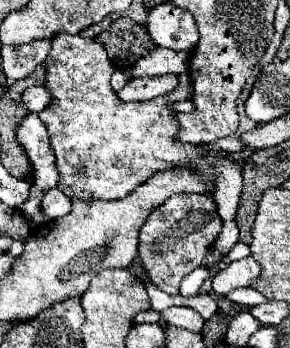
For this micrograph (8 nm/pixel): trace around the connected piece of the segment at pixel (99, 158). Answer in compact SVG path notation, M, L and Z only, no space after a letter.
M59 33L51 39L51 51L45 59L45 69L47 69L45 89L51 93L51 103L39 113L39 117L49 131L51 147L57 157L57 171L61 177L59 185L57 185L59 191L63 191L67 197L73 197L73 199L105 199L105 201L123 199L135 187L145 183L155 171L163 171L163 169L193 161L195 165L199 165L203 179L215 183L217 191L213 193L213 197L217 201L219 217L223 219L223 231L219 233L217 241L209 249L203 265L207 267L219 255L231 251L231 247L239 241L239 229L235 223L235 215L237 215L239 195L241 195L241 187L243 187L243 175L239 169L231 167L231 163L205 163L201 159L201 155L205 151L203 147L183 145L175 139L179 123L175 121L175 113L167 107L167 103L183 101L193 95L191 79L187 73L179 75L179 87L165 97L157 97L153 101L143 101L143 103L125 103L125 101L117 99L117 93L109 85L113 65L109 61L105 49L95 39L85 39L81 35L69 35L69 33Z

